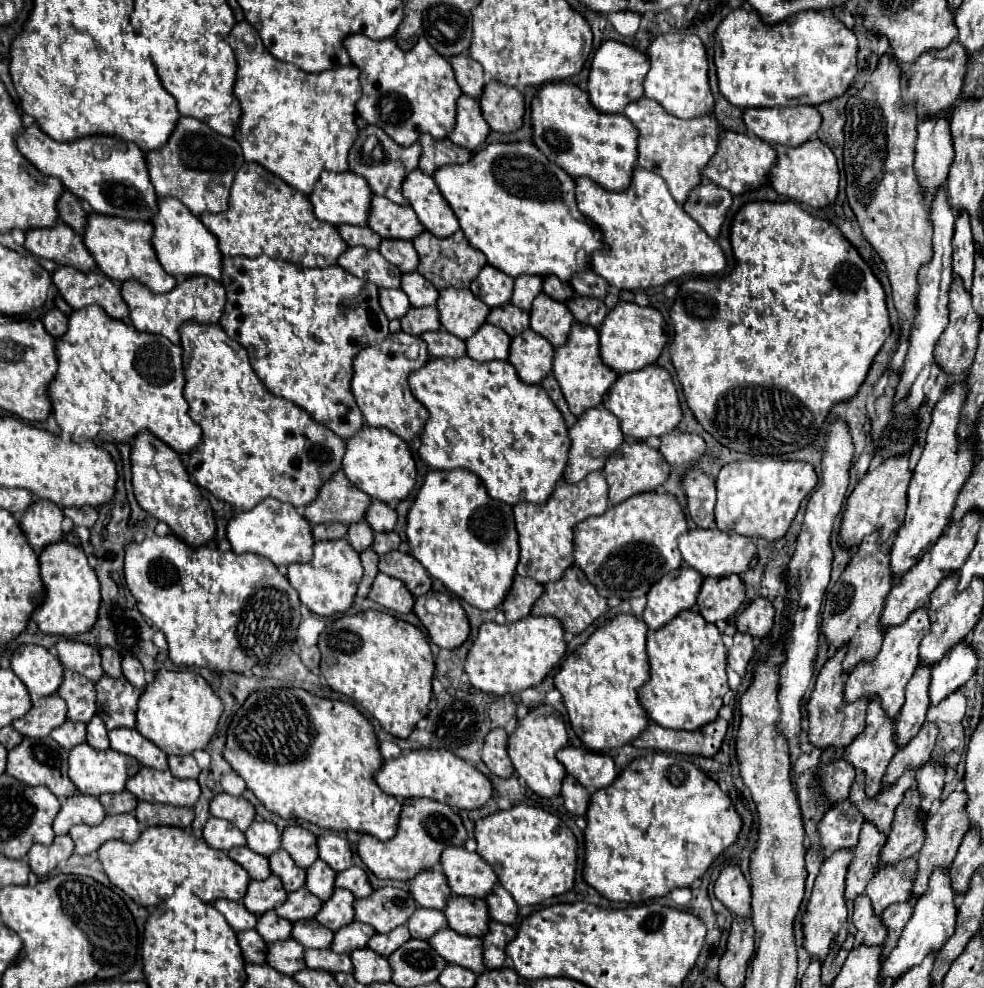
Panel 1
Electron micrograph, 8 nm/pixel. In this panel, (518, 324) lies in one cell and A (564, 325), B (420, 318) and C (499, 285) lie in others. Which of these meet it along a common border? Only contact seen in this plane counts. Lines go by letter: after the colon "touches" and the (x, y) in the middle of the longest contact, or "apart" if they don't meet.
A: touches (529, 320)
B: apart
C: touches (500, 305)

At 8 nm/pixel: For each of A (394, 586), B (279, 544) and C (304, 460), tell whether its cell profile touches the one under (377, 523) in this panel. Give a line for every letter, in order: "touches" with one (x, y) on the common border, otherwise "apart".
A: apart
B: apart
C: apart

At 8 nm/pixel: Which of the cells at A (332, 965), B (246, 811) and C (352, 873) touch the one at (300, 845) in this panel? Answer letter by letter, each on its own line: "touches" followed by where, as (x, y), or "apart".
A: apart
B: apart
C: apart

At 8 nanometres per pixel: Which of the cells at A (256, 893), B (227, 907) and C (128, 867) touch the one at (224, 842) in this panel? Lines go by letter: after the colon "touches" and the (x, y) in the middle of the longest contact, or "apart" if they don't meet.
A: apart
B: apart
C: touches (213, 847)

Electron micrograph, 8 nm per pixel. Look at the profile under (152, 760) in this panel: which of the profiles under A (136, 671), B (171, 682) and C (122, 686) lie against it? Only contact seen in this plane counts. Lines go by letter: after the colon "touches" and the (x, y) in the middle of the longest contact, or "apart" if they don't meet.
A: apart
B: touches (152, 742)
C: touches (122, 727)

